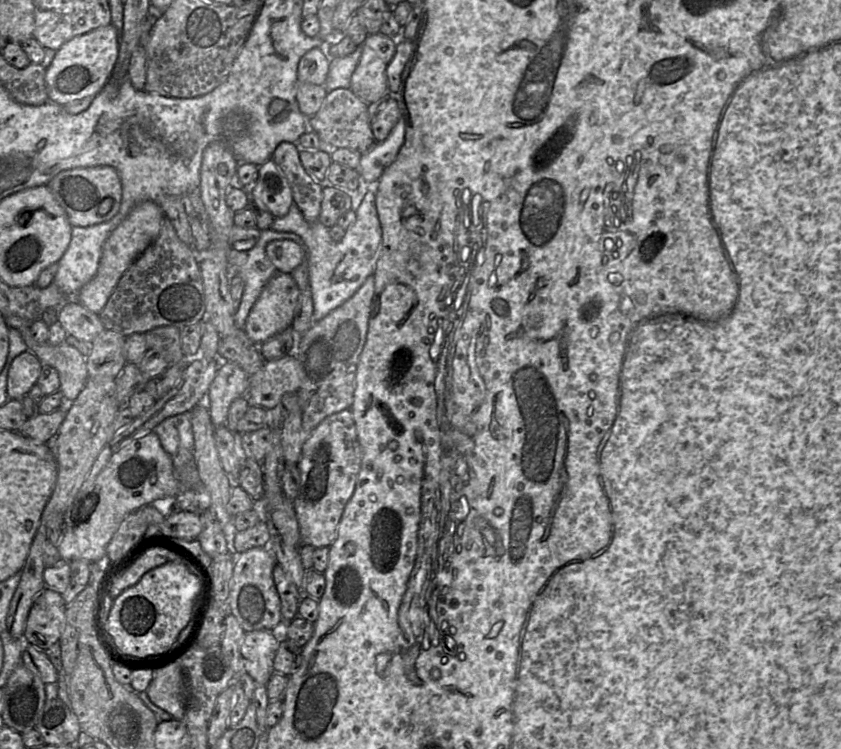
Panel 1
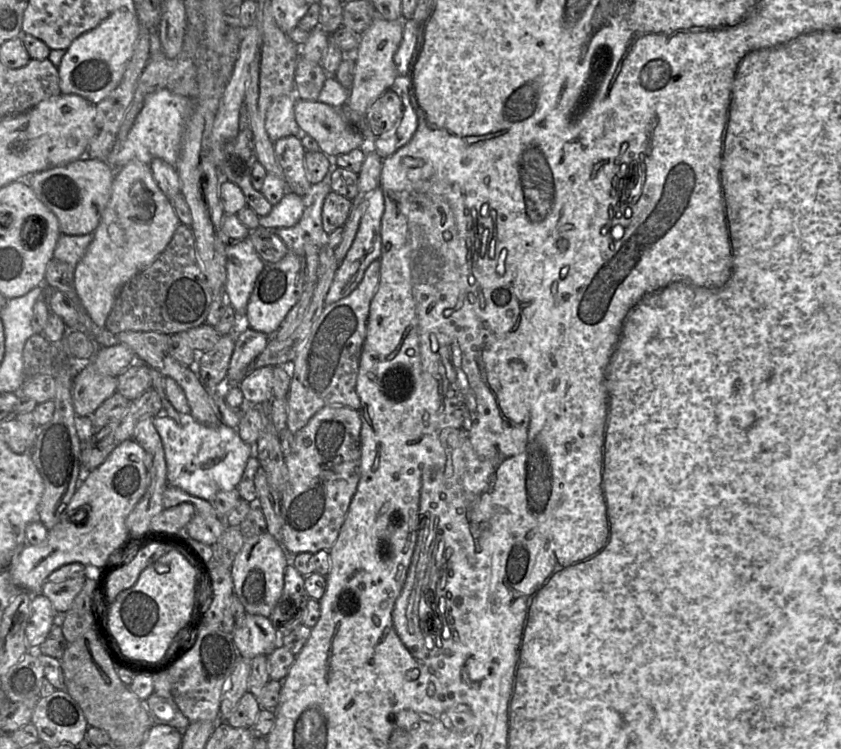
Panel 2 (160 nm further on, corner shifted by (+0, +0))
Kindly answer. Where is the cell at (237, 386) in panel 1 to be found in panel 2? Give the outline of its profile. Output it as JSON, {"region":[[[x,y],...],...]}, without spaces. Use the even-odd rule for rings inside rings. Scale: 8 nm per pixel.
{"region":[[[242,322],[234,327],[236,343],[231,356],[226,384],[239,385],[249,372],[249,366],[265,349],[270,337],[262,332],[255,331]]]}

